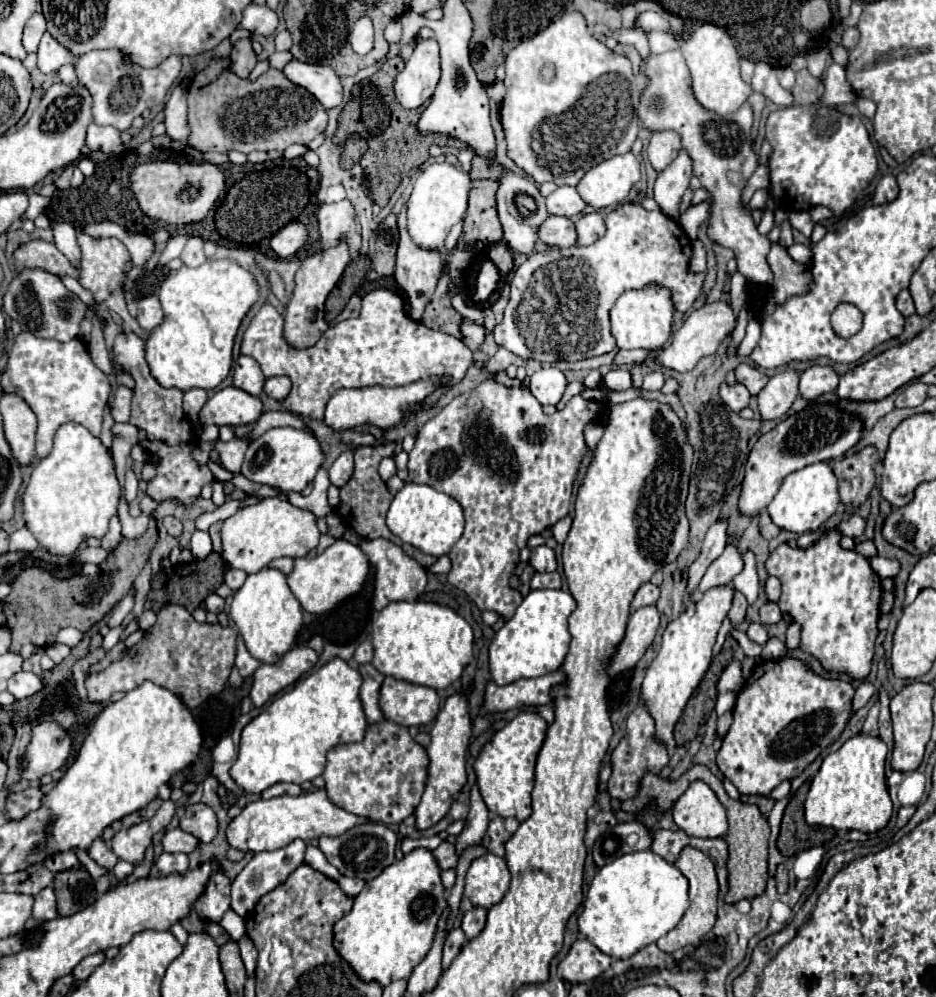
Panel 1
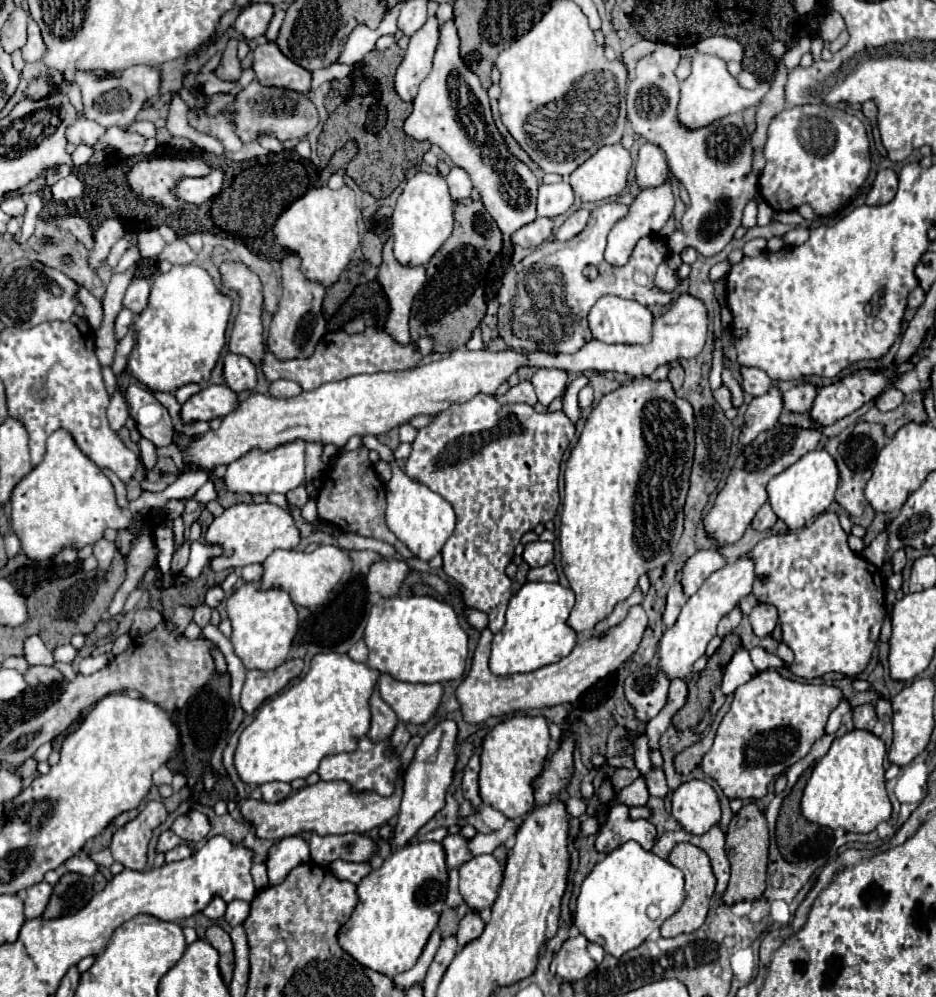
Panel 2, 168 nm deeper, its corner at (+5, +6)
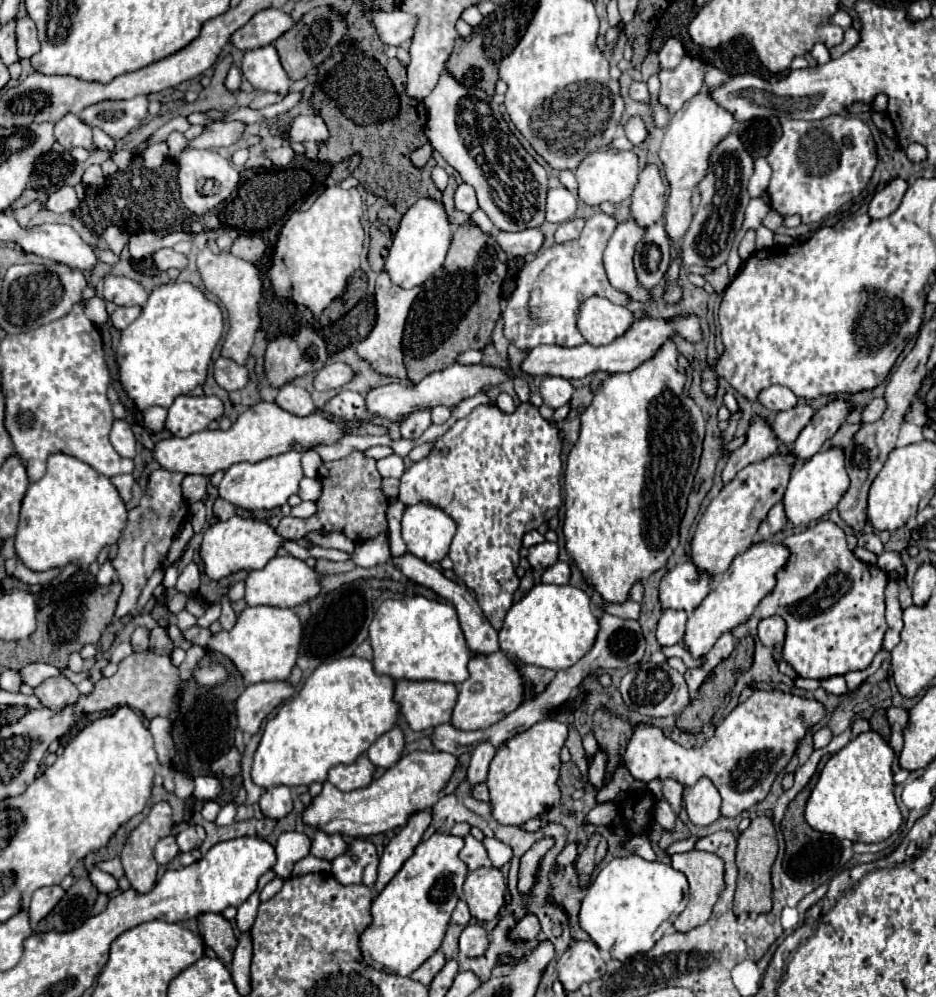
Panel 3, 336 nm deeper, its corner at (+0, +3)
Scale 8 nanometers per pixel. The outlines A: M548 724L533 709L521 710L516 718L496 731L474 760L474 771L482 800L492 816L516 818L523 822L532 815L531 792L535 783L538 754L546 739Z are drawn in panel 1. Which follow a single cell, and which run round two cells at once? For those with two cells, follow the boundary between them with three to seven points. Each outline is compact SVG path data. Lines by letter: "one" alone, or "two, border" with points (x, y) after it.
A: one

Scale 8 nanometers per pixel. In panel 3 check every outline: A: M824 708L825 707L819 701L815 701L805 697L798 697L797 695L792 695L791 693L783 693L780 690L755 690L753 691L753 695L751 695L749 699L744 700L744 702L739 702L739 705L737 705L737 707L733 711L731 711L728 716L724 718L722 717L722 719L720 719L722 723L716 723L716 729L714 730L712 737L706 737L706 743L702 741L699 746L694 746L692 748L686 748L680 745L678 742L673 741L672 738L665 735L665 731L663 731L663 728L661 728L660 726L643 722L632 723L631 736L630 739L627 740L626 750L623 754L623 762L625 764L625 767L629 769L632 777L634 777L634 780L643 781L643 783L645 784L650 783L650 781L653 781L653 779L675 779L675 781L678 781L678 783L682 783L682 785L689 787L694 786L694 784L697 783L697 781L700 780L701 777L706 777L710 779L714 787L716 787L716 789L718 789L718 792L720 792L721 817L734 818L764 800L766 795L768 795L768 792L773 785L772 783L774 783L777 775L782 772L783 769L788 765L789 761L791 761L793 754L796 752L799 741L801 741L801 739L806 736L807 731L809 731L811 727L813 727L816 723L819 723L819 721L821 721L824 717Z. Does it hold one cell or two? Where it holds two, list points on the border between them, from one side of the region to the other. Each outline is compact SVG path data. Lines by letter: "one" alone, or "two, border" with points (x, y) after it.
A: one

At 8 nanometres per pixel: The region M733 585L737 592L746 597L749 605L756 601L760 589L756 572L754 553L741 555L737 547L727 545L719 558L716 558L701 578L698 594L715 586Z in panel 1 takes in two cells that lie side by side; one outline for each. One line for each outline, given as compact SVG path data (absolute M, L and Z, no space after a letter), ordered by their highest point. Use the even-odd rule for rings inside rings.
M727 545L719 558L716 558L701 578L698 594L715 586L732 585L732 579L744 569L743 555L733 545Z
M746 552L743 554L743 562L744 569L732 579L732 585L737 592L746 597L749 605L751 605L756 601L760 589L754 553Z

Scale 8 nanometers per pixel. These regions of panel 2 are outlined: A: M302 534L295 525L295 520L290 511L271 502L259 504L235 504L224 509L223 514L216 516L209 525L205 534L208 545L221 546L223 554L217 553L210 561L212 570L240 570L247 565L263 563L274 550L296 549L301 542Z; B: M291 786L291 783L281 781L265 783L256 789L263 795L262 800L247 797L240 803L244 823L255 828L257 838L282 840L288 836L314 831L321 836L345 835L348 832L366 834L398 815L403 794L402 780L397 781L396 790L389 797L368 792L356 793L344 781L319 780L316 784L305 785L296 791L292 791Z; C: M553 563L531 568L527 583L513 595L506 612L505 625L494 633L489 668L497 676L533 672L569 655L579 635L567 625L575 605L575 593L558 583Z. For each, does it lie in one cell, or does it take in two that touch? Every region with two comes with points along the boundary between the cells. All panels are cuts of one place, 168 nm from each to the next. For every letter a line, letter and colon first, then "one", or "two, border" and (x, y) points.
A: one
B: two, border (292, 792), (276, 801), (262, 800)
C: two, border (527, 581), (542, 581), (557, 583)

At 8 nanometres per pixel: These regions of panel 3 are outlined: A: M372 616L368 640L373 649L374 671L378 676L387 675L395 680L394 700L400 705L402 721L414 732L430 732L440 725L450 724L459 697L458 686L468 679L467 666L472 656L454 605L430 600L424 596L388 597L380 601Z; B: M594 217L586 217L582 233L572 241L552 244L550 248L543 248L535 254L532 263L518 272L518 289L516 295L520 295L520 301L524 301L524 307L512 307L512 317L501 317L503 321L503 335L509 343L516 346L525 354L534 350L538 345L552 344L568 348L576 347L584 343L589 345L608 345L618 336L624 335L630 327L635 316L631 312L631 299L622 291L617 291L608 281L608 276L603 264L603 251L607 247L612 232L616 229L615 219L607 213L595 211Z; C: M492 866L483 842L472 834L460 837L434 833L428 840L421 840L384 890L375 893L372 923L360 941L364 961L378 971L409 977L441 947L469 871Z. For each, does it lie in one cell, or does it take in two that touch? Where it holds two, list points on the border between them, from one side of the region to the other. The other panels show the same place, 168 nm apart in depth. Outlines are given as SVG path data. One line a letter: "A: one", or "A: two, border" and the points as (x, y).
A: two, border (395, 680), (402, 678), (412, 680), (432, 679), (451, 682), (457, 686)
B: two, border (627, 306), (598, 295), (585, 298), (578, 305), (575, 317), (575, 327), (585, 342)
C: two, border (463, 837), (463, 847), (459, 851), (458, 856), (469, 870)

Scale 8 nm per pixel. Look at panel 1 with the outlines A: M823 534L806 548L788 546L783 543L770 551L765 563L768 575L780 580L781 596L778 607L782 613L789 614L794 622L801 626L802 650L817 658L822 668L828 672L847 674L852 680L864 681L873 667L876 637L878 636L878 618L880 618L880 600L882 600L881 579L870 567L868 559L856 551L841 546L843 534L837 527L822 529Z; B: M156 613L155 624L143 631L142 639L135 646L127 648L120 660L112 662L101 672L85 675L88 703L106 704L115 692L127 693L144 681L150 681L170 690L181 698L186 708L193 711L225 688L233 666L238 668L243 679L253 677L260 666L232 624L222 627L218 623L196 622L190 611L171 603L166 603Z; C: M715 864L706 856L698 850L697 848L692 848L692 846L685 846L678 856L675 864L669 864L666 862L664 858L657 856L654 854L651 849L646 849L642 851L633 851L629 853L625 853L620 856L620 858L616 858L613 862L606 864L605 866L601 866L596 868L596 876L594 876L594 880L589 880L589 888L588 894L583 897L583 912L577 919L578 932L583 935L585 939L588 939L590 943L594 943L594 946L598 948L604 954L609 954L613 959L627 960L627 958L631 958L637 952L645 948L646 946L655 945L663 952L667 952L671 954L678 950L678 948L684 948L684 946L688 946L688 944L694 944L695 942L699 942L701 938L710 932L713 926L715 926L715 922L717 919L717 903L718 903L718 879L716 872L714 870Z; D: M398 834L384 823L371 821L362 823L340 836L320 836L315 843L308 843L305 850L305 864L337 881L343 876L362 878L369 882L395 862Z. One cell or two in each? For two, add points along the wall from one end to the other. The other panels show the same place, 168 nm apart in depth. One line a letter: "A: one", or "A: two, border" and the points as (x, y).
A: one
B: two, border (238, 632), (235, 637), (235, 665)
C: two, border (675, 864), (675, 867), (689, 882), (689, 905), (677, 923), (653, 943)
D: two, border (315, 843), (316, 847), (341, 874)

